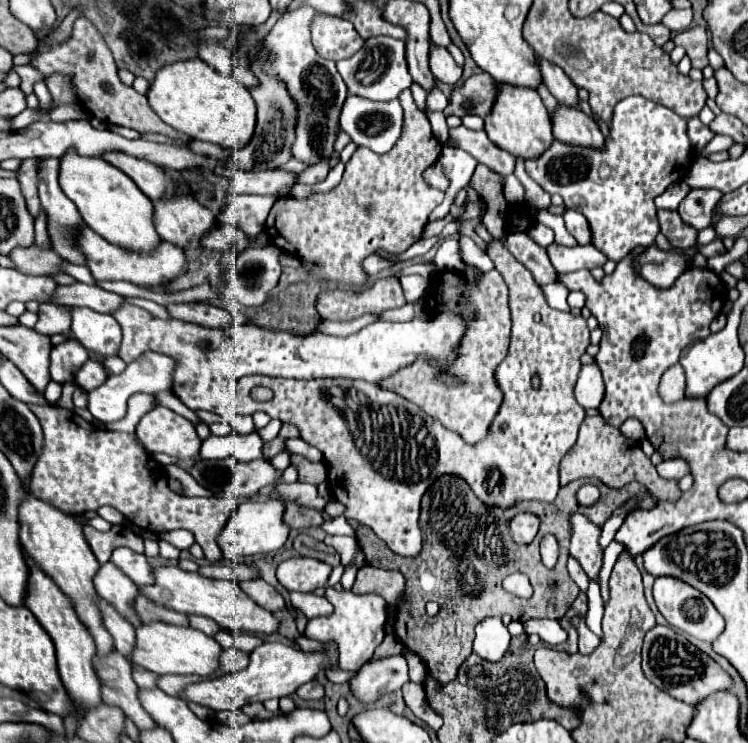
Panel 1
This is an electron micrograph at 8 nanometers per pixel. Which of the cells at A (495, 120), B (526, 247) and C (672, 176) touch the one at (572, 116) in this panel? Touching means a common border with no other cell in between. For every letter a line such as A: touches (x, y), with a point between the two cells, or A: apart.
A: touches (552, 126)
B: apart
C: touches (579, 145)

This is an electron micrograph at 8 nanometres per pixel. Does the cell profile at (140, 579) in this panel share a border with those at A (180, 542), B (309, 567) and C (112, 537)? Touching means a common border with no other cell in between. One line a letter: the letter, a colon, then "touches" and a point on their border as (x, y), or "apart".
A: apart
B: apart
C: touches (126, 547)

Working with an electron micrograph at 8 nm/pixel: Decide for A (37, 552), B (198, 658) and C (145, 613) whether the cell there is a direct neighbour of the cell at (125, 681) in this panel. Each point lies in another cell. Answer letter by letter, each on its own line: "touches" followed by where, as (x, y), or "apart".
A: touches (106, 654)
B: touches (129, 662)
C: apart

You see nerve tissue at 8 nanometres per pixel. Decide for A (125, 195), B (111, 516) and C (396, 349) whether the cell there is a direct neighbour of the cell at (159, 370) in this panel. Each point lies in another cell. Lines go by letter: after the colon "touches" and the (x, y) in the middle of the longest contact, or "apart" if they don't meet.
A: apart
B: apart
C: touches (164, 355)

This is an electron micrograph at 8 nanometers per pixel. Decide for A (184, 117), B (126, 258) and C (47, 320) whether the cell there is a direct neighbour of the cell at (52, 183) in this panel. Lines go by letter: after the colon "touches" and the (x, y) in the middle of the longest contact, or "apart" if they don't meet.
A: apart
B: touches (78, 246)
C: apart

